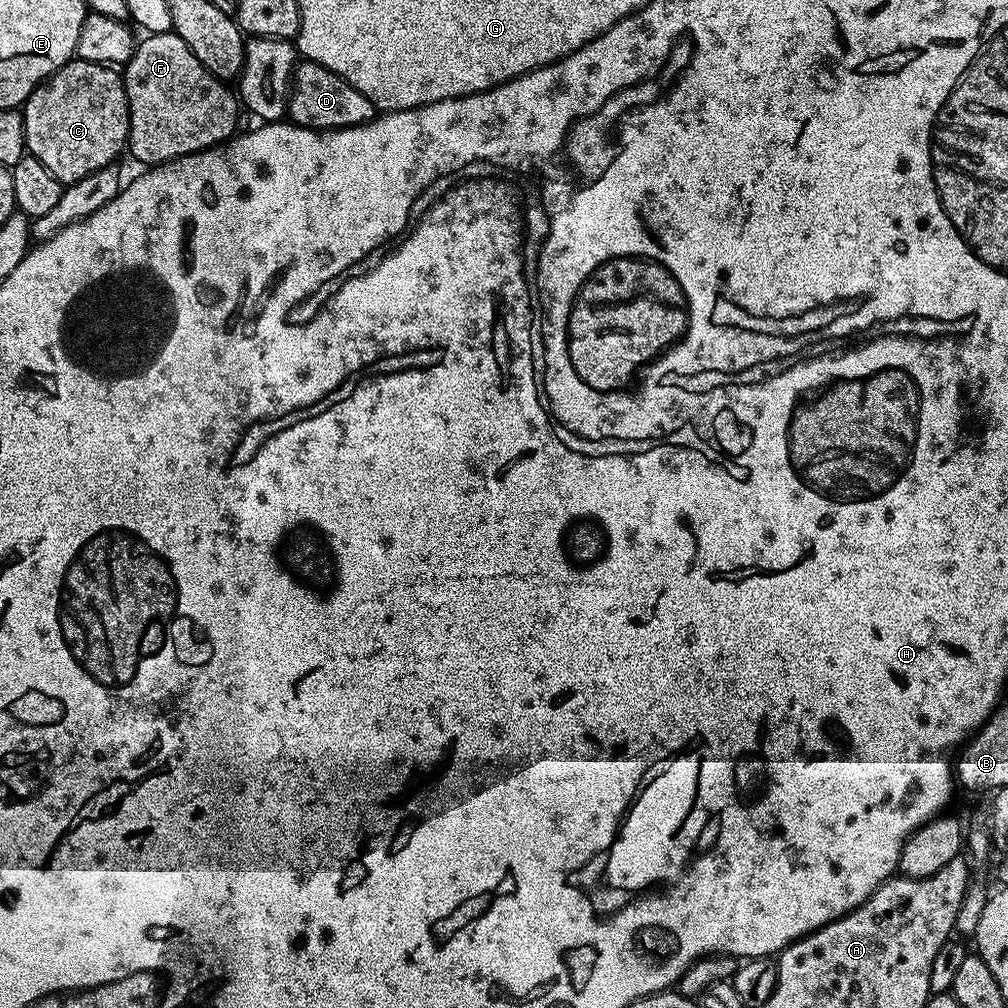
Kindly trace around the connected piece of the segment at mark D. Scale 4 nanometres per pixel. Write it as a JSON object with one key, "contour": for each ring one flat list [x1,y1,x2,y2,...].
{"contour":[[301,59,292,73,292,87,288,98,287,117,301,128,318,130,330,128,348,128,351,125,364,124,373,119,376,109,373,103,348,82,338,78,334,70,326,70,313,60]]}

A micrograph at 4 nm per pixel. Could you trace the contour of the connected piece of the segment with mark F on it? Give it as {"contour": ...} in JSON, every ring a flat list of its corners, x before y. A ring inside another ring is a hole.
{"contour":[[153,32,143,38,122,68,128,99,127,151,144,164,140,166,155,166,229,139,237,131,238,100,233,89,212,76,175,32]]}

